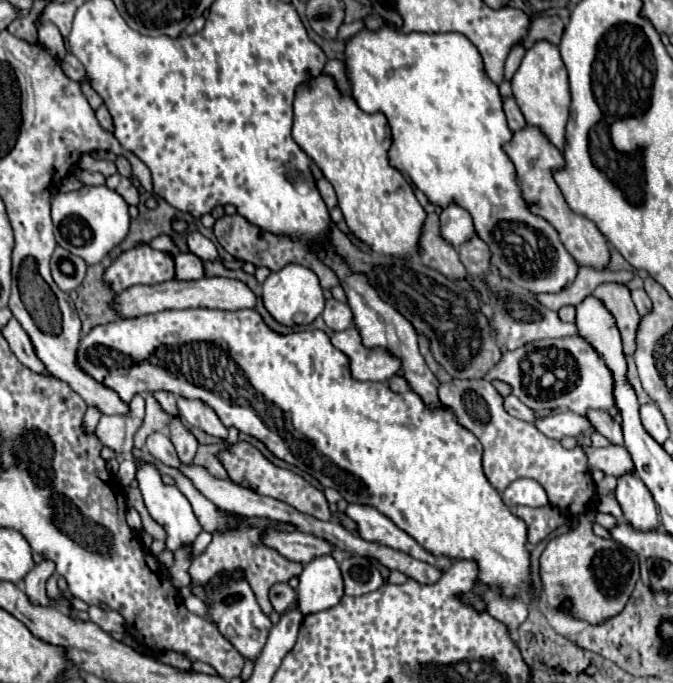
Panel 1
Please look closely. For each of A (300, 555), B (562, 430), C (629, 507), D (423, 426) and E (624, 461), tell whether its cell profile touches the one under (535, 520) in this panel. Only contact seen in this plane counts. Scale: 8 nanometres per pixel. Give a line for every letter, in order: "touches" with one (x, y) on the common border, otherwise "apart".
A: apart
B: apart
C: apart
D: touches (525, 523)
E: apart

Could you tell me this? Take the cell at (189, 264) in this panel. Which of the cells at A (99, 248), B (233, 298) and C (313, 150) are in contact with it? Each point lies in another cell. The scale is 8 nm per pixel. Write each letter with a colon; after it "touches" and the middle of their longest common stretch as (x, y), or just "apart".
A: apart
B: touches (190, 279)
C: apart

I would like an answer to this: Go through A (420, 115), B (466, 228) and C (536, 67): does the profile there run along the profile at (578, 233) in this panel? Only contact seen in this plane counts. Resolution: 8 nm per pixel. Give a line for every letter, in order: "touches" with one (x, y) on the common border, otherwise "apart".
A: touches (530, 209)
B: apart
C: touches (545, 135)

